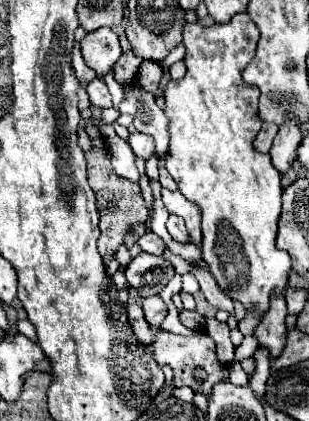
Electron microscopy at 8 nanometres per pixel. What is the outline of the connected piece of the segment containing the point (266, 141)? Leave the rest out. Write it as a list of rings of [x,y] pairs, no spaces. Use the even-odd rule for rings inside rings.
[[[262,124],[260,132],[254,138],[254,148],[258,152],[264,152],[266,154],[270,150],[270,146],[272,146],[272,140],[274,140],[276,132],[278,132],[278,126],[266,126],[266,124]]]

